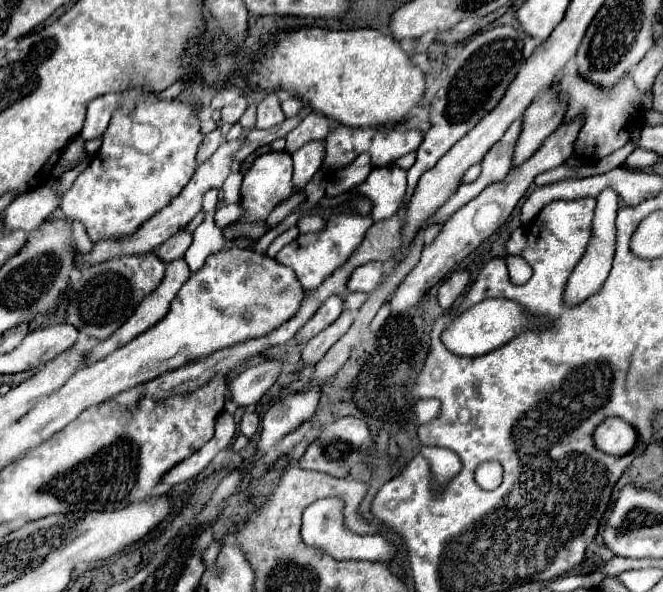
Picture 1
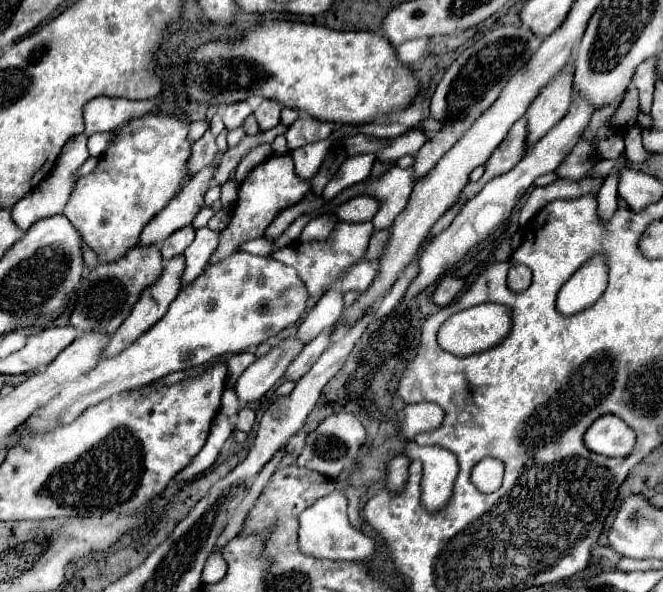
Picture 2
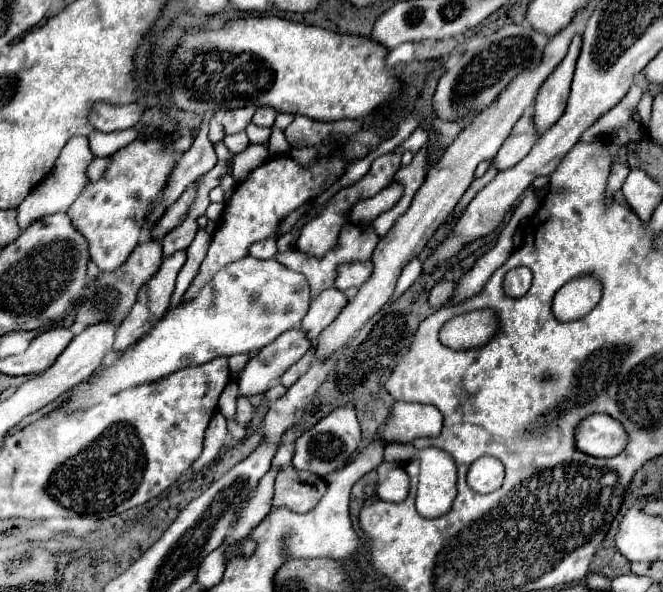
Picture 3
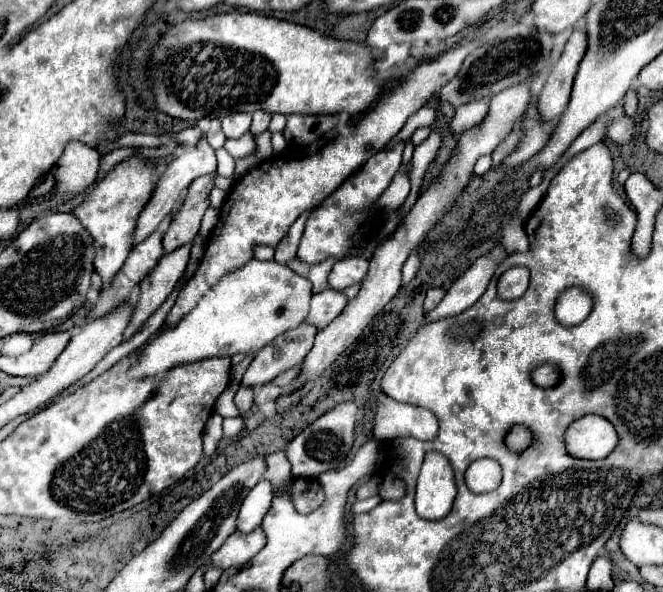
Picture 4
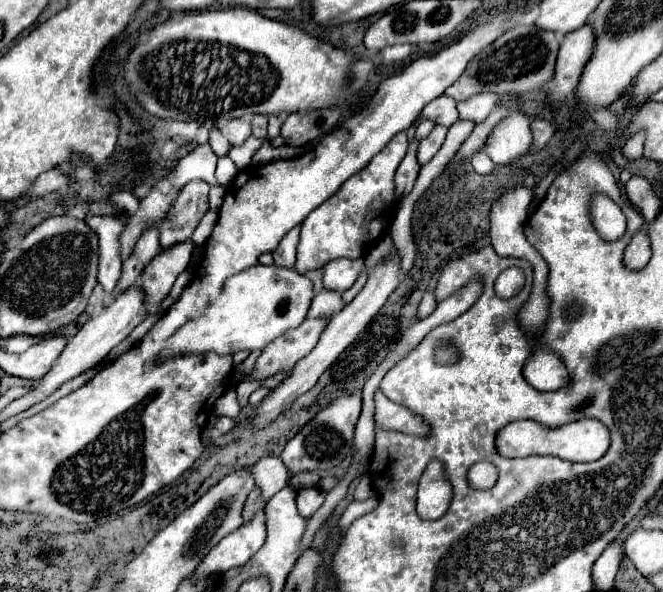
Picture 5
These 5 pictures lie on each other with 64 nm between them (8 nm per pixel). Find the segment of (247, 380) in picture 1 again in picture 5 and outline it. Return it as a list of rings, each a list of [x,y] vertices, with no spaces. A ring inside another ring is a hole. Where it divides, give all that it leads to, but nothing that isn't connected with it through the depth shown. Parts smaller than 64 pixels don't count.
[[[304,320],[298,328],[288,330],[280,338],[276,338],[268,348],[258,356],[252,372],[248,374],[252,380],[266,380],[278,372],[290,372],[298,360],[302,360],[318,342],[320,332],[326,328],[328,320]]]

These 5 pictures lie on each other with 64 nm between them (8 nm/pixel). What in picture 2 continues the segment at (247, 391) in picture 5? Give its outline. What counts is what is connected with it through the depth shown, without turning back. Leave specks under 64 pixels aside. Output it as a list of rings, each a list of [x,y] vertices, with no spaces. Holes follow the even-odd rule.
[[[242,406],[242,410],[238,412],[236,428],[238,428],[238,430],[242,430],[242,432],[246,432],[246,434],[250,434],[250,430],[252,430],[252,424],[254,424],[254,418],[256,418],[254,410],[250,410],[250,408]]]

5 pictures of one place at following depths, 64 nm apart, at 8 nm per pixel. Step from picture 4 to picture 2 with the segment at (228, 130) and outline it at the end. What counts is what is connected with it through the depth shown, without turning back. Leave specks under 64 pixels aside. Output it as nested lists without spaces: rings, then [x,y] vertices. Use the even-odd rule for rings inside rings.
[[[250,96],[246,100],[241,101],[240,104],[228,104],[228,106],[224,106],[224,112],[222,112],[224,126],[226,126],[228,130],[242,126],[244,118],[246,118],[250,112],[253,113],[252,107],[257,107],[257,104],[261,104],[263,100],[260,96]]]

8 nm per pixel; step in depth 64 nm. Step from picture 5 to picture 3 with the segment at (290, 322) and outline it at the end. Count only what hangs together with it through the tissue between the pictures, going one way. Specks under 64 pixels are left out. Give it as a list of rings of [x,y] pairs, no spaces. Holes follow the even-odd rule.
[[[246,256],[228,264],[198,292],[196,298],[180,302],[156,326],[124,352],[112,366],[94,372],[78,384],[62,402],[66,414],[98,404],[104,396],[124,388],[160,380],[188,366],[200,366],[218,356],[234,356],[260,350],[286,330],[298,328],[308,312],[310,288],[300,272],[292,272],[278,260]]]

